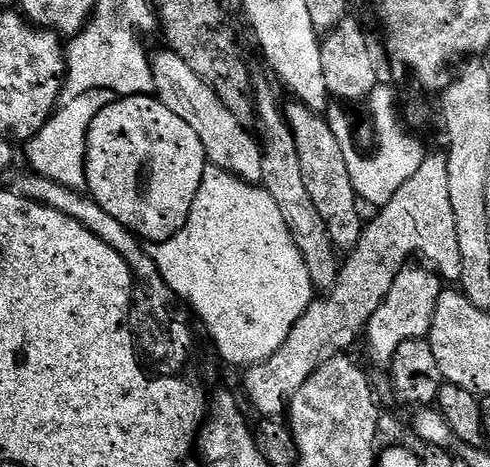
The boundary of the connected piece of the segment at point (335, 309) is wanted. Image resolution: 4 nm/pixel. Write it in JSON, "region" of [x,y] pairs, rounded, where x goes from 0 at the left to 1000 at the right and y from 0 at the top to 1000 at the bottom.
{"region":[[[873,328],[867,340],[861,345],[861,353],[855,355],[853,366],[845,370],[841,379],[808,413],[804,422],[794,426],[794,435],[784,443],[773,445],[765,454],[767,463],[759,471],[755,467],[749,471],[747,484],[741,488],[737,499],[737,512],[731,516],[724,531],[718,537],[708,540],[706,552],[710,557],[700,557],[694,563],[694,580],[686,587],[686,600],[682,610],[671,623],[659,625],[651,636],[639,638],[637,651],[616,670],[616,679],[608,679],[608,687],[600,696],[600,704],[584,730],[576,730],[576,743],[567,747],[563,756],[551,762],[551,767],[535,773],[533,777],[520,779],[504,788],[502,801],[506,803],[498,812],[498,820],[506,827],[506,850],[514,859],[514,872],[524,880],[524,891],[537,893],[541,889],[580,889],[584,874],[590,863],[594,863],[600,842],[608,842],[608,833],[616,833],[616,824],[624,824],[624,816],[633,807],[633,799],[641,799],[641,790],[649,790],[649,782],[661,775],[671,760],[680,756],[702,756],[712,747],[710,741],[724,730],[727,722],[749,702],[755,679],[763,679],[763,670],[771,662],[771,653],[780,653],[788,645],[788,627],[796,627],[796,610],[804,610],[804,602],[812,593],[816,580],[827,578],[829,561],[816,546],[833,544],[865,544],[882,546],[869,557],[871,570],[880,578],[888,580],[892,589],[898,591],[900,600],[914,602],[935,602],[943,593],[943,550],[935,546],[935,490],[927,484],[927,448],[918,441],[918,405],[914,403],[914,383],[910,379],[910,345],[914,343],[912,330],[898,328],[898,332],[886,332],[886,328]]]}

